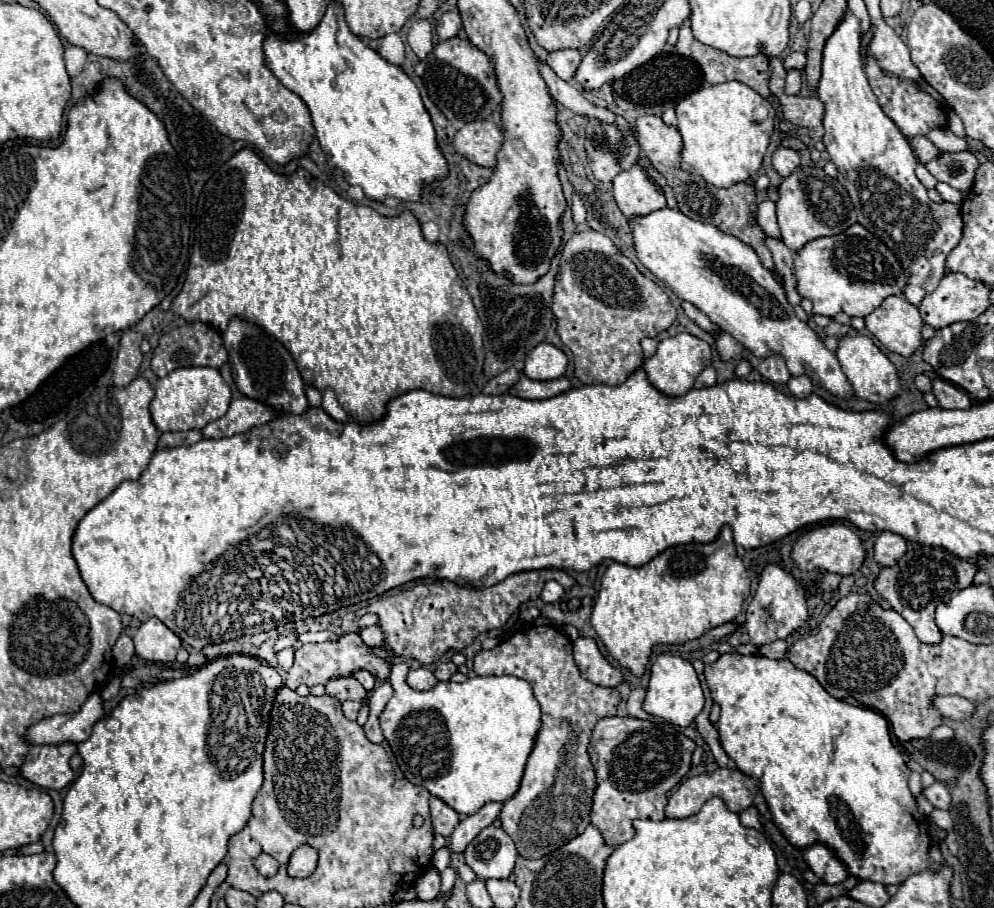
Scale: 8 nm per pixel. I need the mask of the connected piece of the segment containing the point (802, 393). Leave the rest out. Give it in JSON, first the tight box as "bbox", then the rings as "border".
{"bbox":[789,376,813,398],"border":[[[793,376],[789,380],[789,390],[791,390],[791,394],[795,398],[807,398],[807,396],[813,394],[813,384],[811,384],[811,380],[807,376],[797,376],[797,378]]]}

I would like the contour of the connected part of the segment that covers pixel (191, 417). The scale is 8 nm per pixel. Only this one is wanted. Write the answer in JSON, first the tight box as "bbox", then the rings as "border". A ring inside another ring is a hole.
{"bbox":[151,366,231,432],"border":[[[199,366],[199,368],[177,368],[155,384],[155,398],[151,400],[151,418],[161,432],[179,432],[205,428],[209,422],[221,418],[231,402],[231,392],[227,382],[221,378],[219,370]]]}

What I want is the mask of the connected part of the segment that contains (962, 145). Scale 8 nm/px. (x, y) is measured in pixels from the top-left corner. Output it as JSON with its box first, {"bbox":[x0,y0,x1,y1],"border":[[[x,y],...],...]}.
{"bbox":[927,130,973,152],"border":[[[931,130],[927,134],[927,138],[935,146],[939,146],[943,152],[959,152],[959,150],[971,150],[973,152],[969,142],[965,138],[957,138],[951,130]]]}

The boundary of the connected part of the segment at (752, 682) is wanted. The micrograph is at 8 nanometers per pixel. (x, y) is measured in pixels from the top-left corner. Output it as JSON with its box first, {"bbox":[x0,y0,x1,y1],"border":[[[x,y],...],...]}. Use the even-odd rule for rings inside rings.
{"bbox":[705,652,929,886],"border":[[[737,652],[721,654],[717,662],[705,666],[705,680],[707,680],[707,686],[711,690],[713,702],[719,704],[719,708],[721,708],[717,730],[719,730],[719,740],[721,740],[723,750],[727,752],[727,756],[733,762],[737,762],[737,768],[743,774],[753,776],[761,782],[761,794],[765,796],[765,802],[767,802],[767,806],[773,814],[773,820],[793,846],[807,848],[809,844],[823,842],[829,848],[835,850],[837,858],[847,864],[847,870],[855,878],[879,882],[879,884],[885,884],[885,886],[901,884],[911,874],[919,874],[919,872],[929,868],[929,858],[927,858],[927,852],[929,852],[929,834],[927,834],[929,820],[917,810],[917,804],[915,804],[915,800],[913,800],[913,796],[907,788],[907,778],[909,778],[911,770],[905,766],[899,750],[893,746],[891,736],[889,736],[889,724],[879,712],[869,710],[869,708],[861,708],[861,706],[853,706],[853,704],[847,704],[847,702],[833,698],[831,694],[827,694],[823,690],[823,686],[811,674],[807,674],[805,670],[799,670],[789,658],[771,660],[771,658],[763,658],[761,654],[755,654],[755,656],[743,656],[743,654],[737,654]]]}

